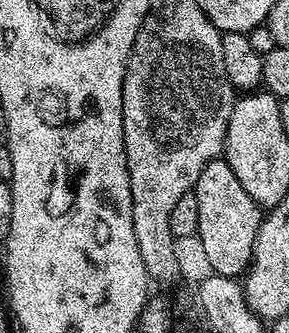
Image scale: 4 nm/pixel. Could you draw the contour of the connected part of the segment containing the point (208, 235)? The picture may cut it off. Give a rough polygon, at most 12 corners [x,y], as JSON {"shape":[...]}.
{"shape":[[225,160],[193,191],[211,271],[245,275],[264,214]]}

